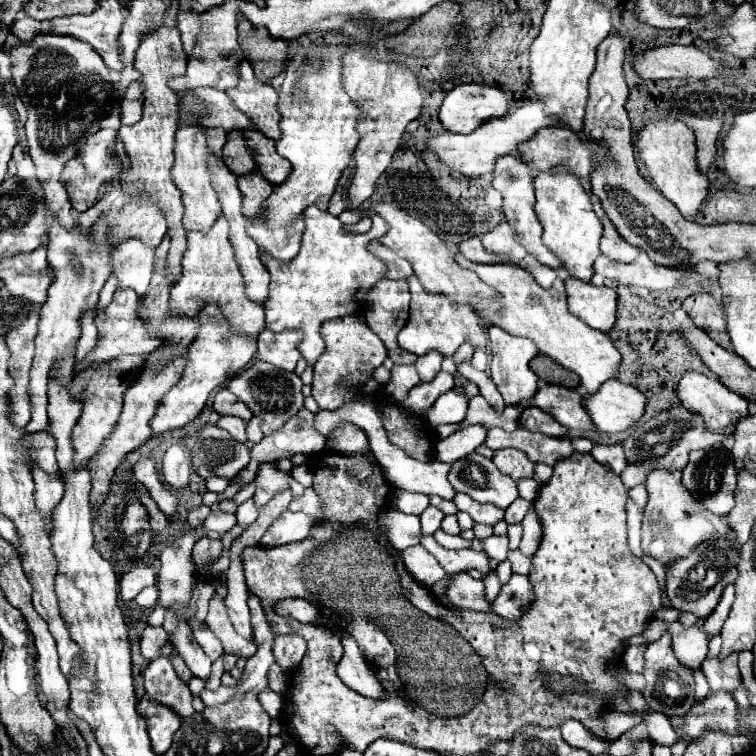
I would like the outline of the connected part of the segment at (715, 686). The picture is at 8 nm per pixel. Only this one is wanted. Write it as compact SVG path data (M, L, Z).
M731 653L727 659L705 659L703 673L711 685L711 691L735 691L741 683L741 673L737 669L737 653Z

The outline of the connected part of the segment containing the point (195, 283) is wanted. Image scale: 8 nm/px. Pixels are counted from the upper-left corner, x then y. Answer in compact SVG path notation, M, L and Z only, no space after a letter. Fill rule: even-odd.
M219 217L215 227L205 235L187 233L187 249L181 259L183 275L171 287L171 313L179 313L179 317L197 317L205 305L215 303L219 305L223 317L231 321L231 329L235 329L235 333L247 333L249 337L257 337L265 329L263 307L255 305L245 297L243 275L235 261L227 233L229 225L225 217Z

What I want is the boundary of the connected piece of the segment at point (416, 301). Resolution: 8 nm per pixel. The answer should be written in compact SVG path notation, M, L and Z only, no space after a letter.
M413 275L407 279L413 301L411 301L411 313L409 319L405 323L405 327L399 331L399 345L415 355L423 355L429 349L439 351L443 357L451 357L459 345L463 345L465 341L473 343L475 349L485 349L489 337L487 333L483 333L483 329L477 325L475 315L471 313L471 309L465 307L457 307L453 303L449 303L445 297L437 297L431 293L425 293L425 289L421 287L419 279Z

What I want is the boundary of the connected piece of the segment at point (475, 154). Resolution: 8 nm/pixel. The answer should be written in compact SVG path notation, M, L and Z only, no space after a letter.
M537 99L527 101L523 107L509 111L505 117L485 121L469 135L455 135L455 133L441 133L427 141L427 149L439 157L445 165L459 171L463 177L477 177L487 175L493 169L493 163L499 155L517 155L517 145L529 141L541 127L559 125L559 119L543 115L543 107Z

